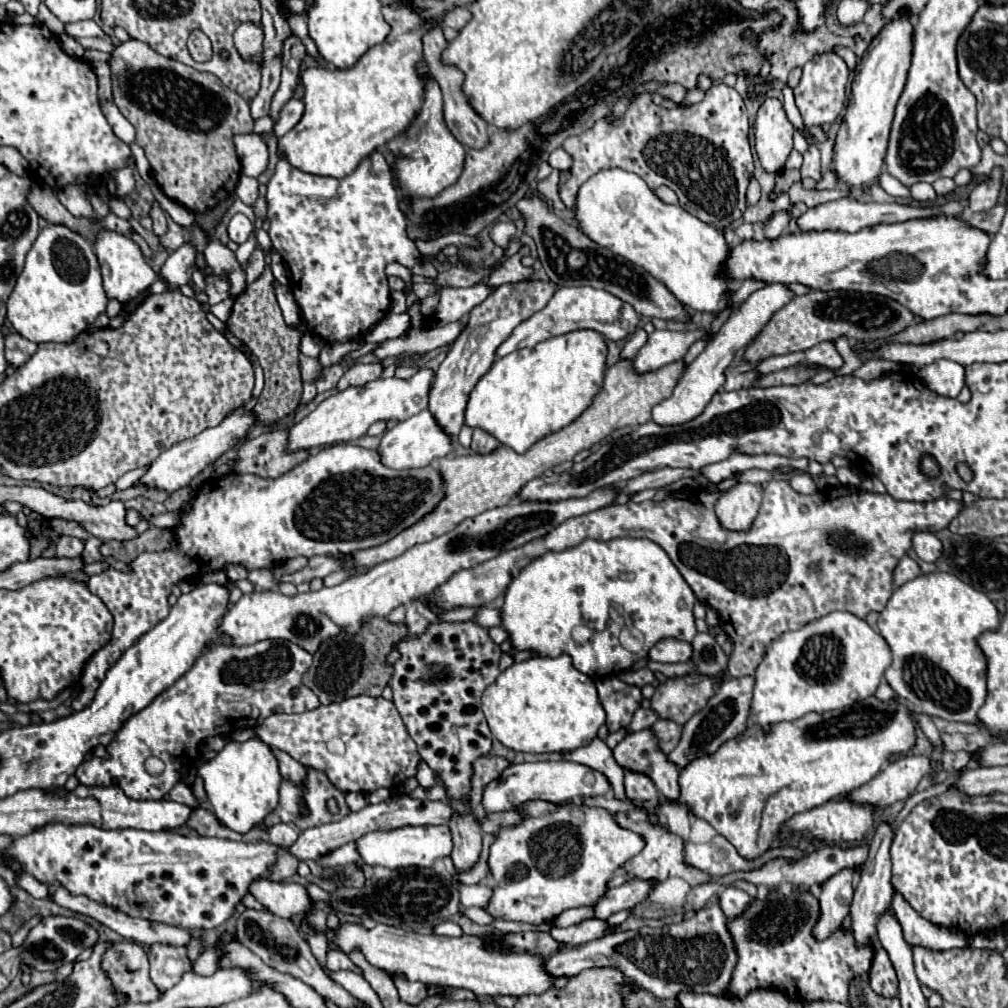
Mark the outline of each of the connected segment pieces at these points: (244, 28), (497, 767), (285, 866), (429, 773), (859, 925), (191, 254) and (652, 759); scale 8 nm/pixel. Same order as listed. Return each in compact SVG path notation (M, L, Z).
M243 22L233 34L233 42L241 58L251 58L251 62L263 64L263 28L255 22Z
M481 756L479 760L475 760L473 764L473 790L471 790L471 806L479 806L481 802L481 794L483 794L483 788L485 784L489 784L491 780L495 780L505 768L509 766L509 762L501 756Z
M279 850L279 858L275 860L275 866L271 868L271 878L273 880L287 880L289 876L293 876L297 872L299 866L299 858L295 858L289 850Z
M421 762L421 764L419 764L417 782L419 782L419 786L421 786L423 790L429 790L429 788L433 788L433 786L435 786L435 776L433 776L433 770L431 770L425 762Z
M885 820L875 828L875 834L869 844L869 856L867 856L867 862L859 870L861 878L855 888L855 896L853 896L853 904L851 904L851 930L855 934L857 944L867 944L877 938L875 922L877 922L879 914L883 914L891 908L891 896L893 896L891 856L889 856L891 842L893 842L893 828L891 828L891 822Z
M185 242L181 248L169 254L167 262L161 268L161 276L171 290L177 290L183 284L191 282L191 274L195 270L197 250L191 242Z
M651 728L629 734L617 744L613 756L619 766L647 774L665 798L679 798L679 768L659 750L659 738L655 738Z

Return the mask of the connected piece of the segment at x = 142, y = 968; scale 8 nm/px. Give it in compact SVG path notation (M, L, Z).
M115 942L105 952L103 968L109 974L117 992L129 996L131 1002L153 1002L163 992L149 978L149 962L143 948L137 944Z

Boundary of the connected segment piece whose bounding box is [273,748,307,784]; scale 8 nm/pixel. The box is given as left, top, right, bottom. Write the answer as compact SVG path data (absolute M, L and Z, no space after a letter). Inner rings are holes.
M273 750L277 760L279 760L279 770L281 770L281 776L293 784L303 784L305 782L305 776L307 776L307 766L303 766L301 762L293 760L287 752L283 750Z

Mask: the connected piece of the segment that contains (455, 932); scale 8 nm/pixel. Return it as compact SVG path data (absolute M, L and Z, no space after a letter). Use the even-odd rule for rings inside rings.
M451 920L433 926L433 932L435 932L435 934L441 934L441 936L461 936L461 934L463 934L461 928L459 928L455 922L451 922Z

